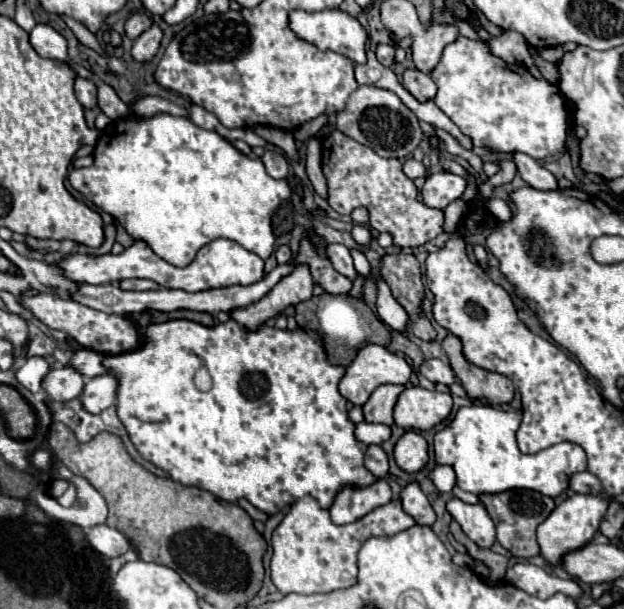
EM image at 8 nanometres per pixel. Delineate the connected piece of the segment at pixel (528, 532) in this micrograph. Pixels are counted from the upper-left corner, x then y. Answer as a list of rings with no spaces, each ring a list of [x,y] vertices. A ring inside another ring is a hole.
[[[514,489],[514,491],[506,491],[506,493],[500,493],[498,495],[500,499],[508,499],[508,507],[512,511],[512,517],[514,517],[514,523],[504,523],[498,519],[498,515],[494,513],[494,507],[490,507],[490,501],[488,497],[480,497],[480,501],[490,509],[490,515],[496,523],[496,541],[508,549],[514,557],[522,557],[522,559],[530,559],[530,557],[536,557],[540,553],[538,549],[538,543],[536,543],[536,527],[554,511],[556,503],[552,497],[546,497],[538,491],[530,491],[530,489]]]

